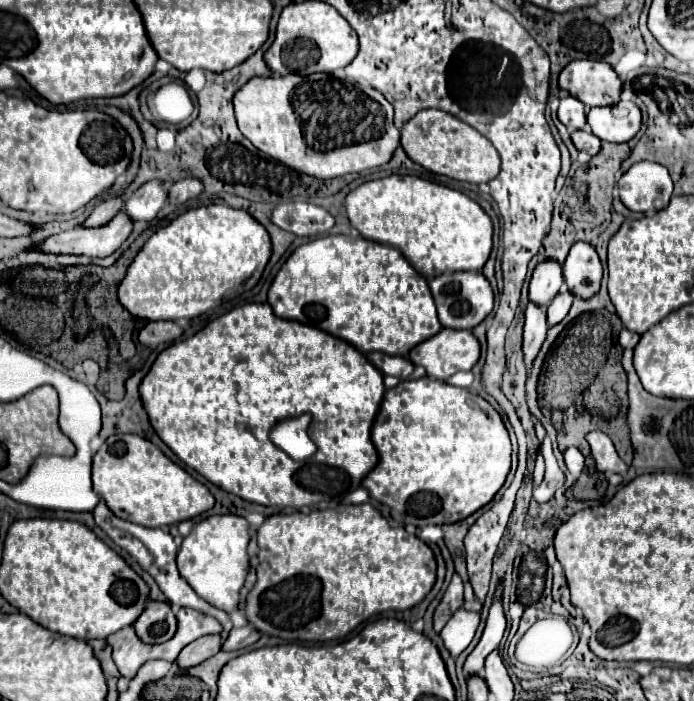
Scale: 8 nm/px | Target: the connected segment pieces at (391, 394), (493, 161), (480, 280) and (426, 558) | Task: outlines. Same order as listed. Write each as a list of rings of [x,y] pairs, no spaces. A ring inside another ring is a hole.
[[[430,377],[416,381],[406,379],[394,389],[388,389],[374,419],[370,437],[378,451],[378,463],[364,477],[362,487],[370,493],[370,497],[390,509],[394,521],[414,525],[418,529],[466,519],[492,501],[510,471],[510,437],[494,407],[468,389],[452,387]]]
[[[438,109],[420,111],[404,125],[402,147],[412,161],[416,161],[418,165],[422,165],[432,173],[446,175],[450,179],[480,185],[492,181],[500,173],[500,155],[494,149],[494,145],[474,127]]]
[[[460,271],[460,273],[442,273],[434,277],[430,283],[436,309],[438,309],[438,319],[442,327],[450,329],[472,329],[478,323],[482,323],[494,305],[494,293],[488,283],[488,279],[480,271]]]
[[[338,505],[310,513],[276,513],[258,527],[256,583],[246,595],[246,619],[260,633],[286,641],[342,639],[364,619],[382,611],[404,611],[418,605],[436,581],[436,559],[430,547],[402,527],[394,529],[370,505]]]

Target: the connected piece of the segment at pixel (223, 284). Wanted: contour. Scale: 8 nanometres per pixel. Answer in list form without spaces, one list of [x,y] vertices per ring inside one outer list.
[[[226,205],[198,207],[176,217],[146,241],[118,285],[118,301],[138,319],[192,319],[216,307],[228,289],[242,285],[254,273],[260,277],[270,253],[266,229],[246,211]]]

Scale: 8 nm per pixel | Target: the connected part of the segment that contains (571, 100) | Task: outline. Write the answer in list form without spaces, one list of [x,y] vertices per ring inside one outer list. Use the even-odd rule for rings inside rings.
[[[566,97],[560,101],[558,119],[566,125],[570,133],[578,129],[586,129],[586,107],[576,97]]]

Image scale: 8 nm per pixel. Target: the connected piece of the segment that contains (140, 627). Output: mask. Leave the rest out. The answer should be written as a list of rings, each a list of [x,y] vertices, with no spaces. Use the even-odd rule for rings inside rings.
[[[150,601],[150,605],[144,607],[144,613],[136,617],[132,627],[144,643],[164,643],[176,633],[176,617],[170,603]]]

